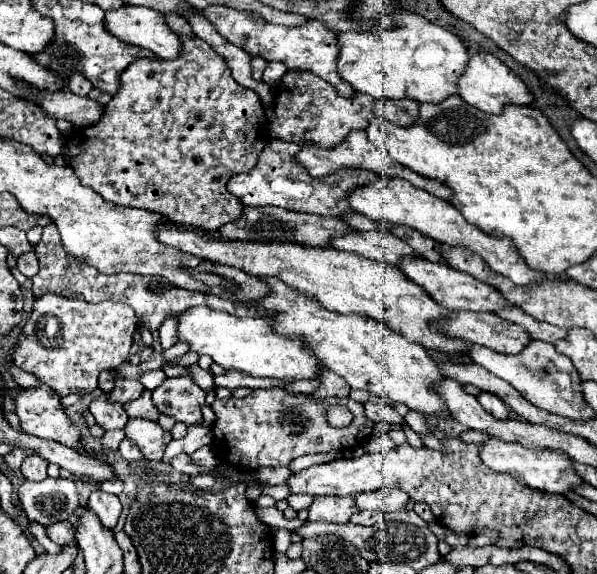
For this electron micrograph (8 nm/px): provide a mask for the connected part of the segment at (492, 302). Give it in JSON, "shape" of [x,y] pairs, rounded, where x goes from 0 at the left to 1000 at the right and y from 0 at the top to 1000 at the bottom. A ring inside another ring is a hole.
{"shape":[[[677,446],[667,460],[667,470],[673,470],[673,477],[680,477],[680,484],[687,484],[690,491],[697,491],[704,502],[710,502],[737,533],[750,537],[750,540],[794,540],[794,544],[834,544],[844,533],[854,533],[848,526],[848,519],[827,505],[824,498],[777,477],[767,474],[760,467],[754,467],[750,460],[737,460],[737,456],[720,456],[710,449],[690,449],[690,446]]]}

